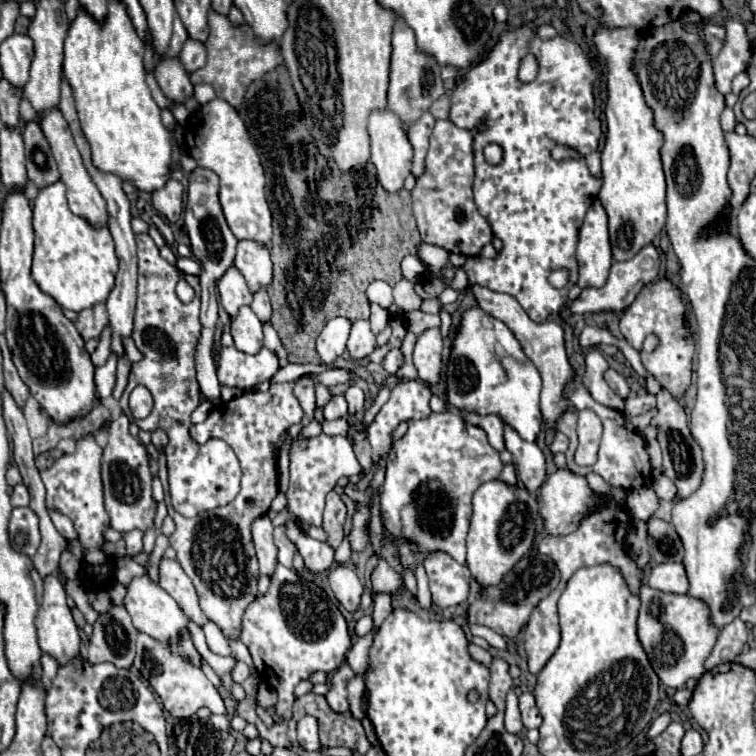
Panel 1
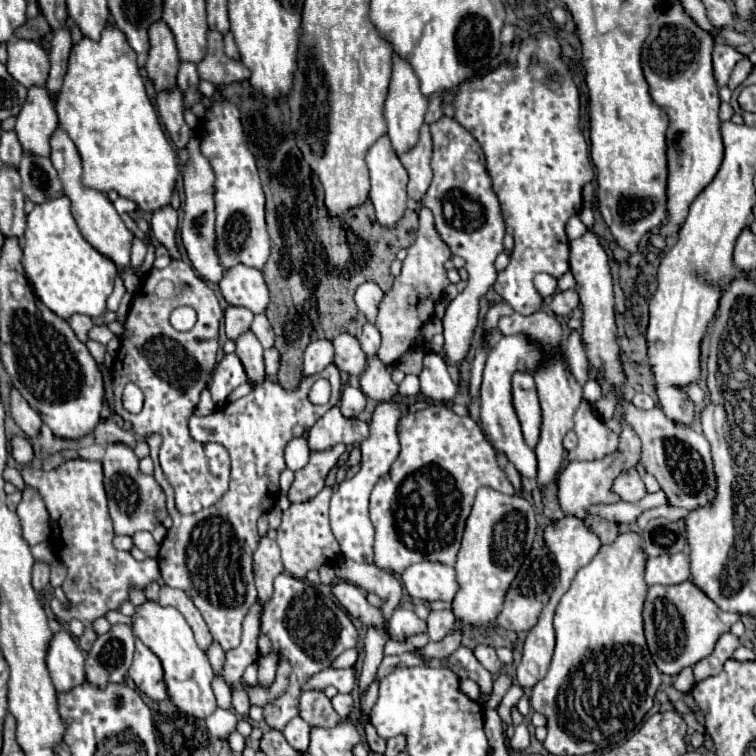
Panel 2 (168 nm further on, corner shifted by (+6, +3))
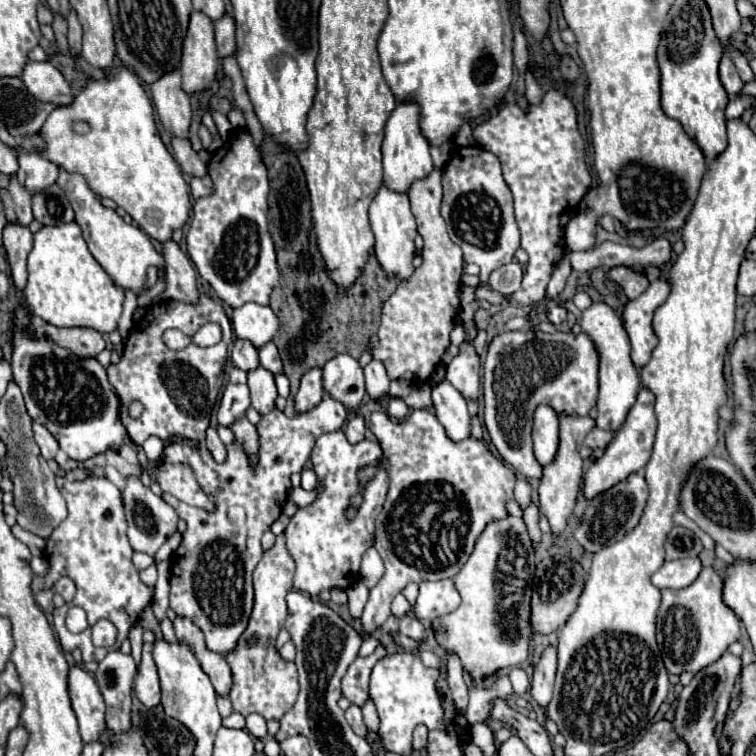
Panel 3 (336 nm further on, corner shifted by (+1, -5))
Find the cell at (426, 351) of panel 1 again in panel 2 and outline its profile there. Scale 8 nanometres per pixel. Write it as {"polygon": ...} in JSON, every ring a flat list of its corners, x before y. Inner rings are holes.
{"polygon":[[428,353,424,357,424,371,420,373,422,395,434,403,452,403,456,395,456,383,452,381,446,363,440,355]]}

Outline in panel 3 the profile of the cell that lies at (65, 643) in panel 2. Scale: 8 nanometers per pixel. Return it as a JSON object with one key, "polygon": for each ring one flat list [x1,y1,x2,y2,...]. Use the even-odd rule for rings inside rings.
{"polygon":[[81,665,69,669,69,697,73,711,79,721,79,731,85,743,93,743,99,737,99,731,105,727,105,703,101,691,89,671]]}

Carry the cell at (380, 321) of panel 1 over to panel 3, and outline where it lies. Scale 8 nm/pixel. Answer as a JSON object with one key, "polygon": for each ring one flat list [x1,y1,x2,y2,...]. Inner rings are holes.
{"polygon":[[373,359,369,365,365,365,365,389,371,399,381,399,389,391,389,377,385,373,385,365,381,361]]}

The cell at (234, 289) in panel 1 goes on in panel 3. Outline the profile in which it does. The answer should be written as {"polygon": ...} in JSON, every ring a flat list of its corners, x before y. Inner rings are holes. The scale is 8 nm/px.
{"polygon":[[235,339,233,351,231,351,231,359,243,371,255,369,259,365,257,349,253,349,253,345,249,345,249,341,241,341,241,339]]}

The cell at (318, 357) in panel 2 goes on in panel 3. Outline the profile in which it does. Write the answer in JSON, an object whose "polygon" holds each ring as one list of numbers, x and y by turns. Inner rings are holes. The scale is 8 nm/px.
{"polygon":[[313,367,301,379,301,387,299,387,299,393,295,397,295,409,297,409,297,413,313,409,321,401,321,397,323,397,321,367]]}

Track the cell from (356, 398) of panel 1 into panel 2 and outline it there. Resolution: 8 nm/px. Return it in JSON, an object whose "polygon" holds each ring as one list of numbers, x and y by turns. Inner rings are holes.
{"polygon":[[344,387,342,391,342,401,340,401,340,411,344,417,354,419,358,413,362,413,366,407,366,395,356,389,356,387]]}

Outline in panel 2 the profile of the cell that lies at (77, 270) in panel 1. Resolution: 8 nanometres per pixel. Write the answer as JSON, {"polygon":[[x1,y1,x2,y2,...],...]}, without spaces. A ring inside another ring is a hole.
{"polygon":[[60,197,48,205,36,205,28,215,28,229,22,241,22,267,36,297,58,317,70,319,74,313,100,317,106,313,106,299,114,289,116,265,100,255,80,233,70,213,70,201]]}

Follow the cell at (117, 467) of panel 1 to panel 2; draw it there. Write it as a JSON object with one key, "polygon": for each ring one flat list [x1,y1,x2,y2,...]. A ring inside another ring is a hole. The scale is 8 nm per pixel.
{"polygon":[[122,443,110,445,104,455,104,487,110,503,110,517,116,535,134,535,138,531,154,531,166,517,166,495,152,475,144,475,138,467,138,457]]}

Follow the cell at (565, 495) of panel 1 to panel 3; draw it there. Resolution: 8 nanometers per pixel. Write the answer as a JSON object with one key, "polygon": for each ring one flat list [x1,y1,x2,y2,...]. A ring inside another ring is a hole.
{"polygon":[[643,389,637,397,637,403,631,407,631,411,627,415,627,421,615,433,613,441,607,445,605,455,599,457,585,471,585,475,583,475,583,497,587,501,591,501,593,497,605,493,605,489,611,489,613,485,617,485,619,481,629,477,631,473,641,471,649,463,653,441,655,441,655,429,657,429,657,419,655,419,655,413,653,413,653,393,649,389]]}

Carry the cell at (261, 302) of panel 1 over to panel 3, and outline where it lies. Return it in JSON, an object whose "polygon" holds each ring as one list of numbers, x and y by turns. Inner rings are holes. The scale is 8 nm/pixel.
{"polygon":[[269,341,269,345,263,345,259,349,259,359,261,359,261,365,265,369,269,369,273,375,281,373,283,371,283,363,281,363,281,357,277,353,277,347,273,341]]}

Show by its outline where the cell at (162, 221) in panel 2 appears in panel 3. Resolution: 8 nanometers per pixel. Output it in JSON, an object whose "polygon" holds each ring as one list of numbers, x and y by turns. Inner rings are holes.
{"polygon":[[173,239,163,243,163,257,167,261,165,267,165,291,161,293,161,299,179,299,187,303,195,303,199,289,195,283,195,269,191,265,191,259,181,251,179,243]]}

